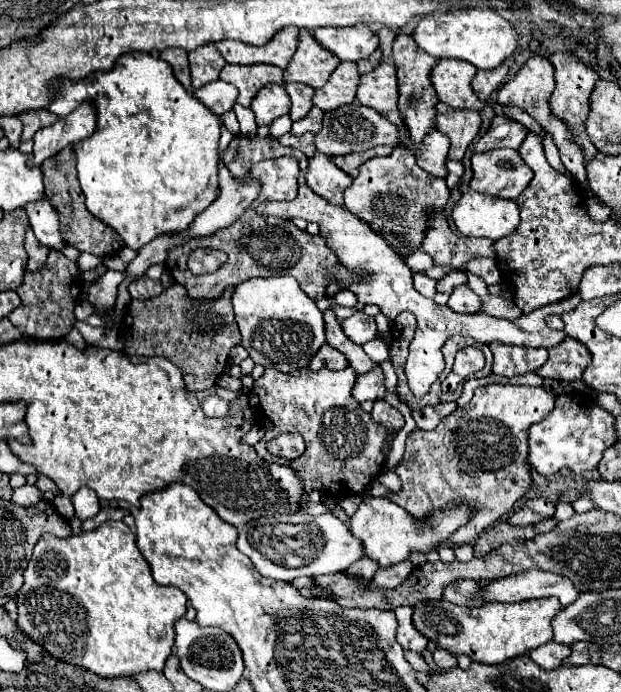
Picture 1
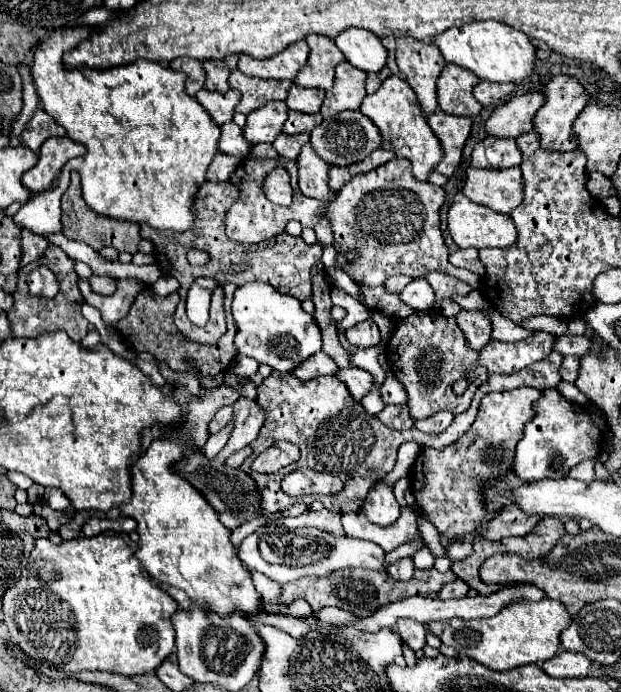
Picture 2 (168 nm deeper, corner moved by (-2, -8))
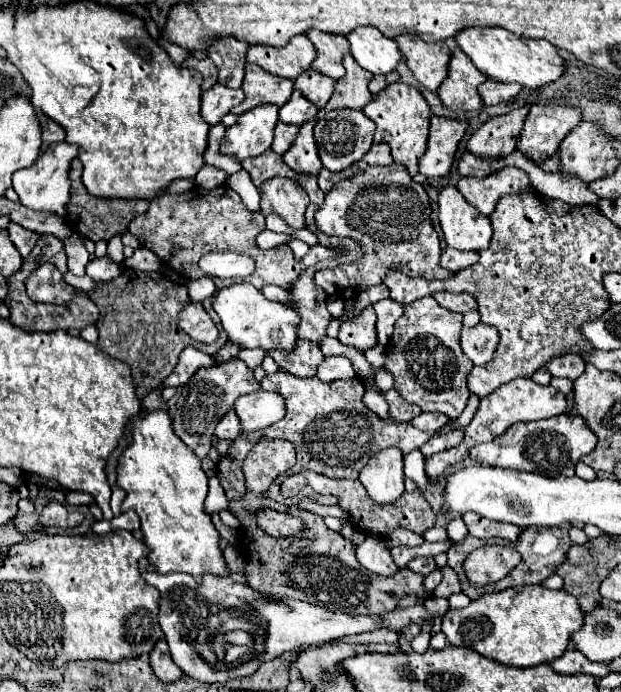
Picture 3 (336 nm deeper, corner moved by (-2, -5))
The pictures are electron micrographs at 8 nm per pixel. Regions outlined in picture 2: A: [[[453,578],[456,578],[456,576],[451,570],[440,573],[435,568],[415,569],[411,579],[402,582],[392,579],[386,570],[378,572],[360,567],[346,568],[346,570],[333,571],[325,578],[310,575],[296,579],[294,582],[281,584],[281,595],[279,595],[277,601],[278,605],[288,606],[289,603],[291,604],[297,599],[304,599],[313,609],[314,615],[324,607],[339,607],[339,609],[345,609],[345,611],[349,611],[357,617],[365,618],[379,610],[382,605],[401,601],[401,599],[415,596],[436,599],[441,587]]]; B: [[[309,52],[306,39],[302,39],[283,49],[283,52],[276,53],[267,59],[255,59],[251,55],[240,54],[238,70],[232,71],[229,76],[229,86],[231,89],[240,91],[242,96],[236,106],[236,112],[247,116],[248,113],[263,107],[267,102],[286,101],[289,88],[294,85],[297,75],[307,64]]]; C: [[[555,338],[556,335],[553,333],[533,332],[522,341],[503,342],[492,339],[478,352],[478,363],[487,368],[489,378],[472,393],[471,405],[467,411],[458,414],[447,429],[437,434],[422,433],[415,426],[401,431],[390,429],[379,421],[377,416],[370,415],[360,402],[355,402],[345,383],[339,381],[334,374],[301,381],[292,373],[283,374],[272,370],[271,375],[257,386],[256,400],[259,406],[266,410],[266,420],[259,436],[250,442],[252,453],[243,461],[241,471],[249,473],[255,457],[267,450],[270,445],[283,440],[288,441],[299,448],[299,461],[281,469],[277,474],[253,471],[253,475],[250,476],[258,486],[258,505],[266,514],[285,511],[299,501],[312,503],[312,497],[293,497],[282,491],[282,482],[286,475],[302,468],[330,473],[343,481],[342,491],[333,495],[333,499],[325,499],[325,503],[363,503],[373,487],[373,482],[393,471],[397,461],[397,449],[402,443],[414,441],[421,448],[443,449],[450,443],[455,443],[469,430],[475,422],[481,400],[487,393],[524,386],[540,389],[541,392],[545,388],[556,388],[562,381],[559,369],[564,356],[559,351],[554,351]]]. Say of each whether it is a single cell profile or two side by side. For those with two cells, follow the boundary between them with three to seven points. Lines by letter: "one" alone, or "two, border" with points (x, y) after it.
A: one
B: two, border (238, 70), (246, 75), (258, 78), (287, 79), (293, 82)
C: two, border (553, 349), (544, 358), (516, 372), (510, 374), (496, 373), (489, 376)

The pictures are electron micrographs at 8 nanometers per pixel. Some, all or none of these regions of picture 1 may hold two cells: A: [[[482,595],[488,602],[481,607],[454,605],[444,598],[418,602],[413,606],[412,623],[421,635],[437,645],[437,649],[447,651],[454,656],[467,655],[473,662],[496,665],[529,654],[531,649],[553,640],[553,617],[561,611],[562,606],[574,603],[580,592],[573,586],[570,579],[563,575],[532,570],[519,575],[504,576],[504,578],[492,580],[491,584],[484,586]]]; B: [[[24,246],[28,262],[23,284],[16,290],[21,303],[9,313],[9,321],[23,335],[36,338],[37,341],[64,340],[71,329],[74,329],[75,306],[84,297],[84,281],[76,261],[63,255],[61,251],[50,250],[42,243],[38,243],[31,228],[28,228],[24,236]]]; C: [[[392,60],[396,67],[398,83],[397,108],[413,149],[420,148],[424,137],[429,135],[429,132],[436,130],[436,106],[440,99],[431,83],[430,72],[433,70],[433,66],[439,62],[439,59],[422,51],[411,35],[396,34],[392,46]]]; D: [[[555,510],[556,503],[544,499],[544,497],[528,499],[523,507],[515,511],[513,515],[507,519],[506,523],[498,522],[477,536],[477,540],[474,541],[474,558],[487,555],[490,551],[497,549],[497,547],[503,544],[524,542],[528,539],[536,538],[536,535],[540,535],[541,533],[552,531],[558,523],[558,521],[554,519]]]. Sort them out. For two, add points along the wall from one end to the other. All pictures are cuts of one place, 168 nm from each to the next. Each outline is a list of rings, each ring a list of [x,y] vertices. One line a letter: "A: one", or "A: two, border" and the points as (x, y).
A: two, border (488, 602), (515, 602), (529, 598), (552, 596), (561, 606)
B: two, border (50, 250), (45, 262), (39, 268), (34, 271), (26, 270)
C: one
D: two, border (553, 518), (549, 517), (525, 525), (506, 523)

